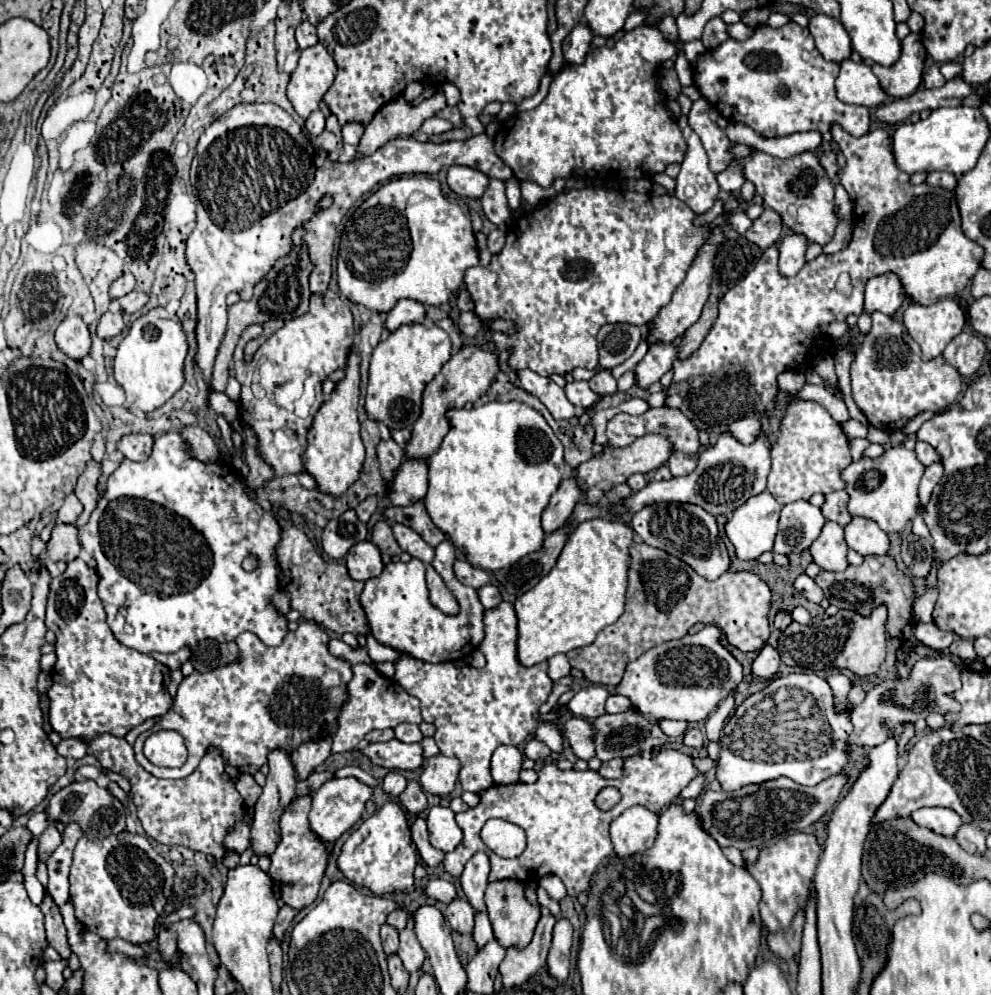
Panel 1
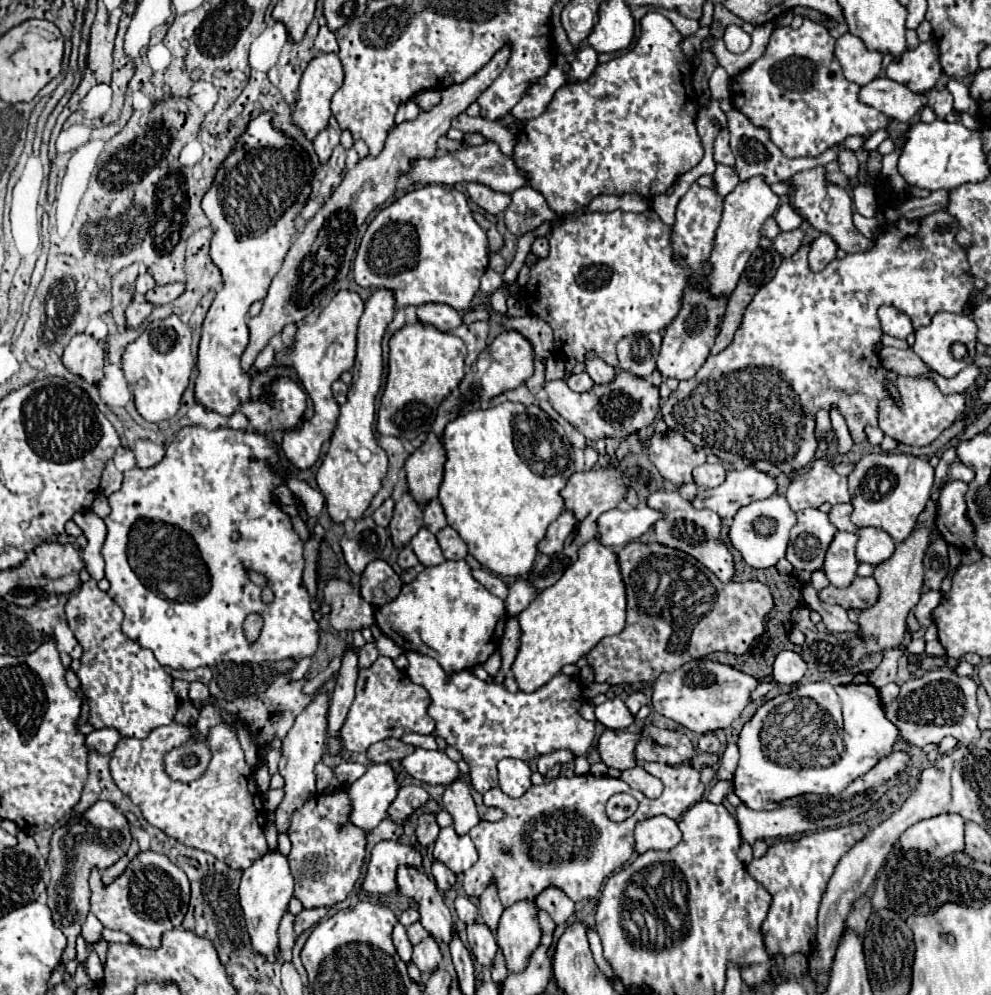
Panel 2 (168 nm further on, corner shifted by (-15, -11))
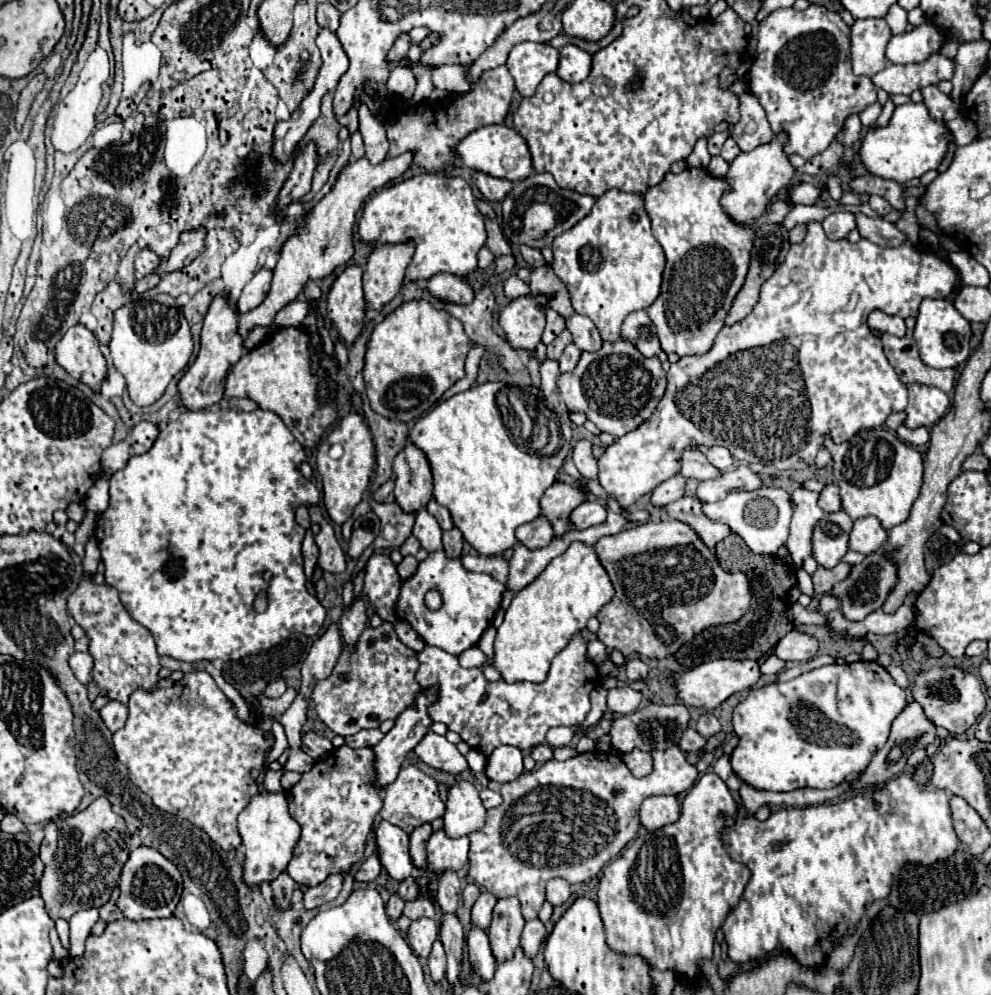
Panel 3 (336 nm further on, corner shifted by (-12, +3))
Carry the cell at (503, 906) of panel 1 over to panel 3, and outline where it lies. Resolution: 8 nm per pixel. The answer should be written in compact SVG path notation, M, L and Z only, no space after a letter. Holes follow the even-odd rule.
M516 897L498 899L492 915L492 925L488 929L496 961L508 961L514 957L514 951L520 945L524 923L526 921L520 913L520 901Z

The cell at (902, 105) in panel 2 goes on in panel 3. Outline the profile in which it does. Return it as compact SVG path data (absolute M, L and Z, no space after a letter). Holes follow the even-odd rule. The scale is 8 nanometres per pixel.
M934 53L922 65L886 65L880 73L872 75L872 83L890 95L910 95L916 89L936 85L944 79L952 79L954 61Z

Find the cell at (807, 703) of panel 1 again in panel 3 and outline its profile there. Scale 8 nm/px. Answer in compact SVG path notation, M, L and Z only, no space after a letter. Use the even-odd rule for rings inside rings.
M856 661L856 663L846 663L846 665L826 665L808 673L802 673L800 677L792 679L792 681L784 681L784 683L768 683L760 689L752 689L750 695L736 705L734 709L734 733L738 735L738 745L730 755L730 763L734 773L750 787L760 789L760 791L776 791L776 793L786 793L786 791L794 791L794 789L832 789L836 785L840 785L848 775L860 773L866 769L868 761L872 759L872 755L884 745L884 741L888 739L890 733L890 725L892 721L900 715L900 711L906 707L908 697L906 697L906 689L898 687L892 677L888 677L888 671L872 661Z

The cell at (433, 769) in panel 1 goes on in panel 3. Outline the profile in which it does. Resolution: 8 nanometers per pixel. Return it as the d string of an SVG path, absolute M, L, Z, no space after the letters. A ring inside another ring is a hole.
M458 781L448 789L444 831L450 837L470 835L472 831L480 829L480 825L484 825L484 815L486 809L472 783Z

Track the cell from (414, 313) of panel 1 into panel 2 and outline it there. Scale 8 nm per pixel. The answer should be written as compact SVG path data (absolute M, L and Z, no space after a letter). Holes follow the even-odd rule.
M425 303L423 307L417 307L417 317L423 323L435 325L439 331L451 331L463 323L461 313L445 303Z

